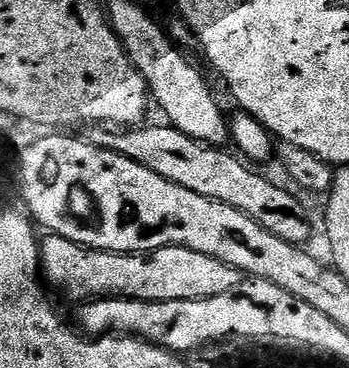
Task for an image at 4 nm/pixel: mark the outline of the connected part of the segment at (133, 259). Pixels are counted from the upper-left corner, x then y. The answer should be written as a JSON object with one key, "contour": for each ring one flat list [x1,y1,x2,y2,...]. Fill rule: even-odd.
{"contour":[[44,236,41,241,41,269,46,280,56,285,63,293,79,299,106,299,125,297,133,301,180,301,181,299,209,299,213,295,225,295,241,280,238,269,213,259,213,255,201,255,185,247,170,245,152,253,106,253,100,249,87,249,64,237]]}

